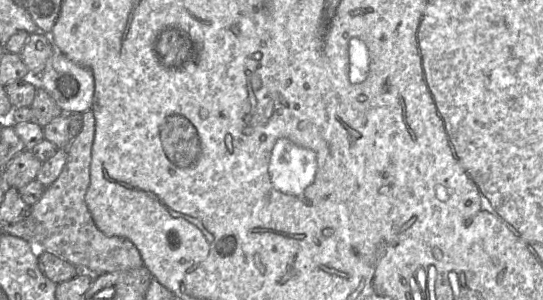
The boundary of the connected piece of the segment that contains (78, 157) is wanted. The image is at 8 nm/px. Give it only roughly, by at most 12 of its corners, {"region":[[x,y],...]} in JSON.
{"region":[[92,109],[59,177],[31,206],[33,243],[93,276],[144,262],[106,236],[85,195]]}

